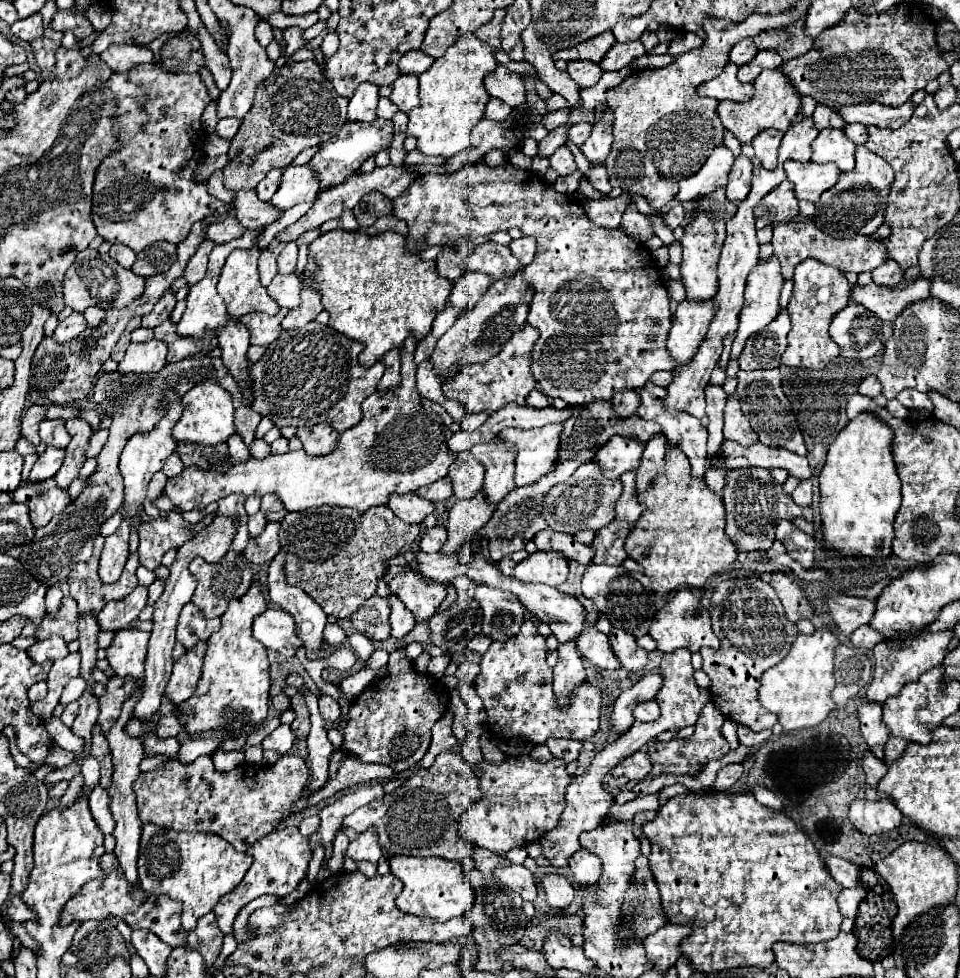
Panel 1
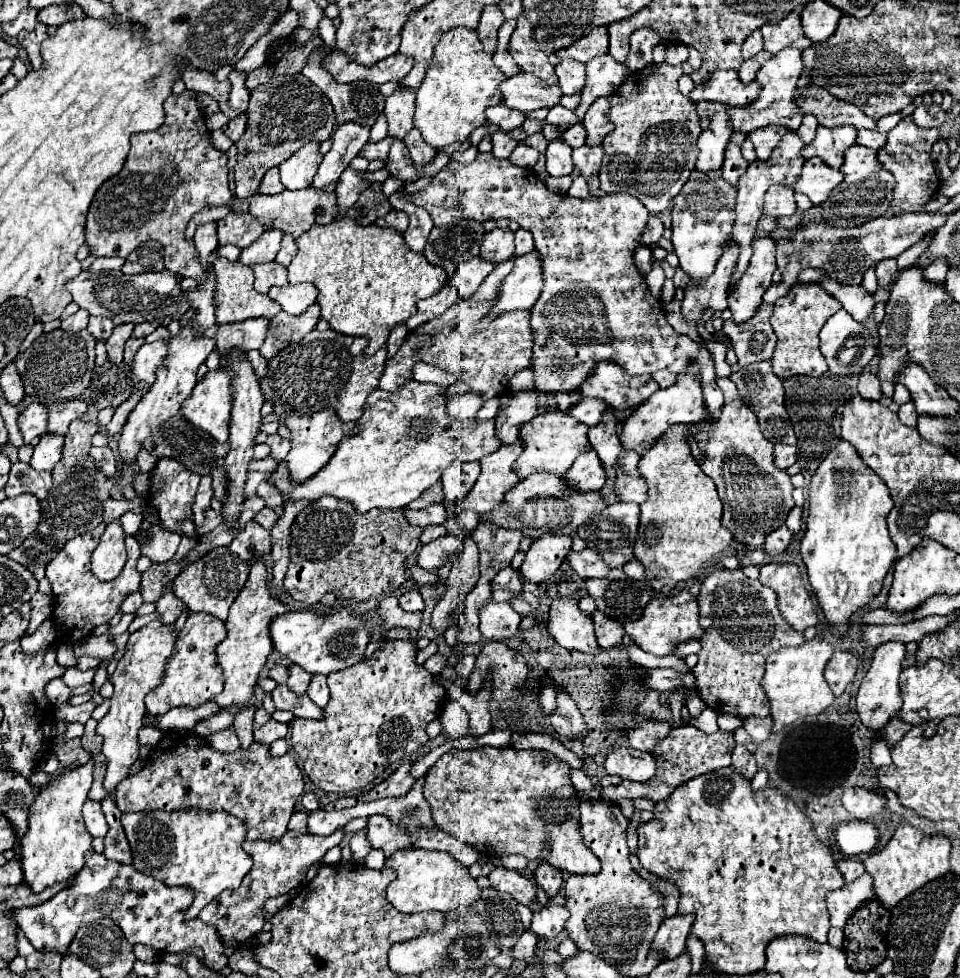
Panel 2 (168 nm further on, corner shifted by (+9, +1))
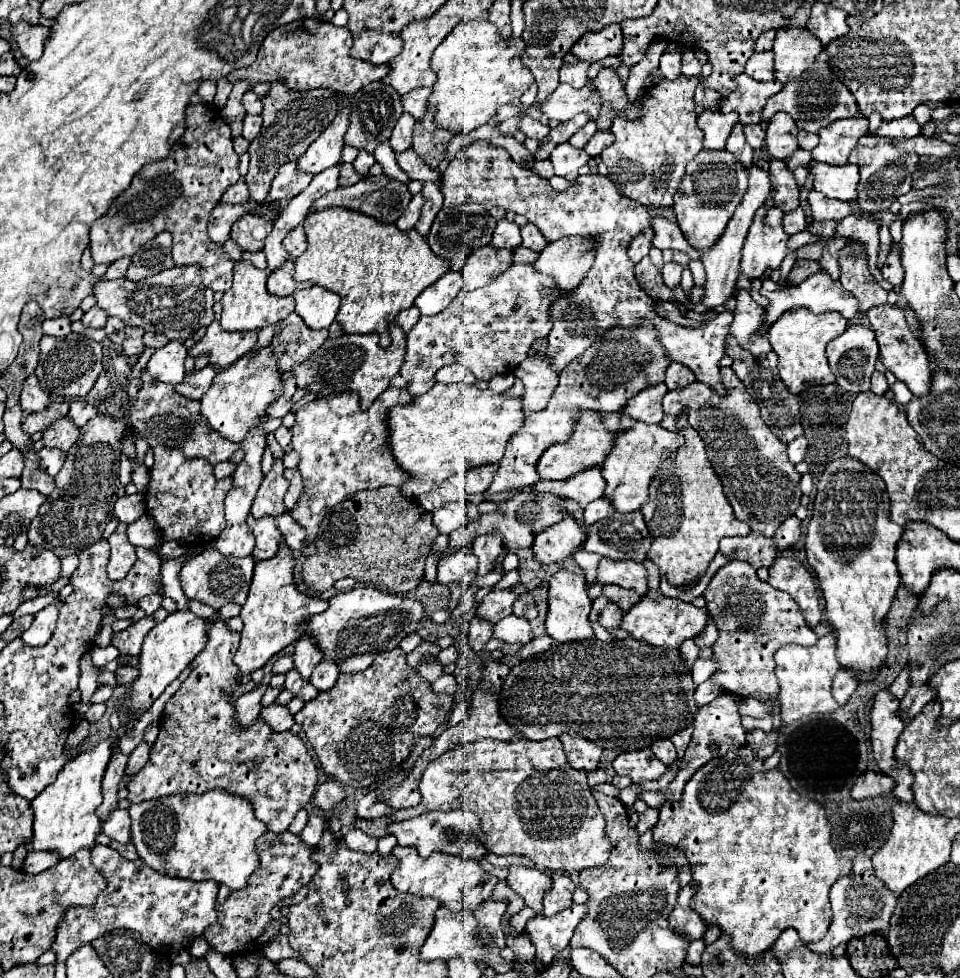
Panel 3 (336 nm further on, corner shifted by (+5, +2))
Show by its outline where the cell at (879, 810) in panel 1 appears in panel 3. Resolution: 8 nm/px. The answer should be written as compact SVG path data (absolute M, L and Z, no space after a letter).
M867 769L859 775L857 783L851 789L853 799L865 799L865 797L877 797L877 795L885 795L891 793L895 787L895 781L889 775L883 775L879 771Z

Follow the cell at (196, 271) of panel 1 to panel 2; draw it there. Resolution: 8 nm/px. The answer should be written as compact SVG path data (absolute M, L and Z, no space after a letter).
M203 224L197 228L195 236L193 236L193 244L197 250L197 256L201 260L201 266L207 268L207 256L209 252L213 252L217 248L217 232L215 232L215 224Z

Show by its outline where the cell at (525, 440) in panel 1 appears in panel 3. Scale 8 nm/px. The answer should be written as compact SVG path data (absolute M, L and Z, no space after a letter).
M585 411L575 427L573 437L563 443L563 445L551 445L539 459L537 463L537 473L543 479L569 479L581 471L585 471L587 467L595 467L601 465L605 461L605 455L611 451L615 441L615 433L609 431L603 423L603 419L597 413Z

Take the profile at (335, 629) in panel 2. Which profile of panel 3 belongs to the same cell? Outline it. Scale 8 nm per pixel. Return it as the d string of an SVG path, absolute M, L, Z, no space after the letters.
M355 587L331 597L329 609L321 615L313 615L303 625L303 633L317 639L325 659L337 661L341 671L355 673L365 671L381 651L393 651L407 635L417 633L423 615L425 609L421 601L413 597L383 593L373 587Z

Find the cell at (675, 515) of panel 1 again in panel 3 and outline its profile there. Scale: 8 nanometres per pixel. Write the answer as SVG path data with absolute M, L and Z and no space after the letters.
M665 414L660 425L683 435L685 445L677 451L674 464L665 465L656 473L655 479L658 480L652 480L650 489L657 493L641 507L641 513L653 535L649 559L667 573L669 583L681 587L707 571L723 537L749 535L751 529L733 515L731 503L721 489L721 481L709 463L705 443L695 429L689 431L688 415Z

